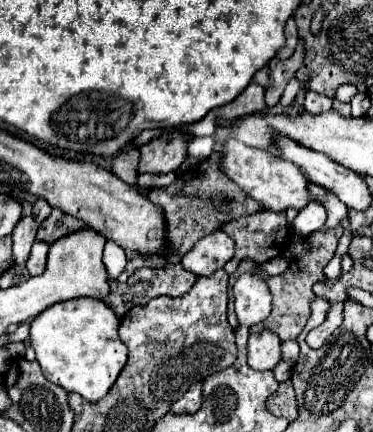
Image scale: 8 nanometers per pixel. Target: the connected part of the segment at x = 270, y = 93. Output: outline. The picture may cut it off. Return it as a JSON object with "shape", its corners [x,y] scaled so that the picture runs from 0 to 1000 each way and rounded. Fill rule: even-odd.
{"shape":[[[802,95],[791,123],[786,123],[775,137],[764,137],[764,141],[759,141],[759,137],[732,137],[732,141],[727,141],[727,150],[721,150],[727,197],[721,197],[721,206],[710,211],[710,234],[716,234],[721,248],[732,248],[732,243],[748,234],[748,225],[753,225],[769,188],[775,188],[775,183],[796,169],[796,160],[812,150],[812,137],[818,137],[818,100]]]}

